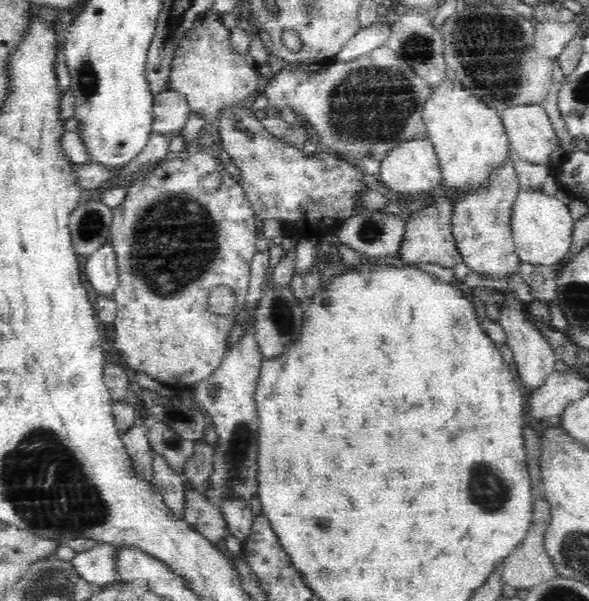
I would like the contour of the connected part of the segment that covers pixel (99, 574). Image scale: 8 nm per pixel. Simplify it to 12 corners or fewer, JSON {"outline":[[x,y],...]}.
{"outline":[[113,545],[75,553],[68,562],[88,583],[117,580]]}

